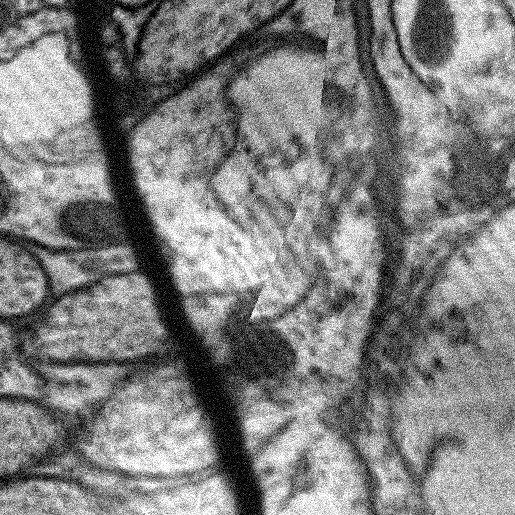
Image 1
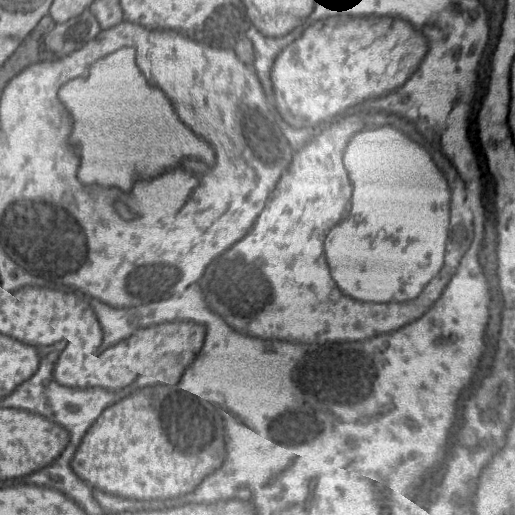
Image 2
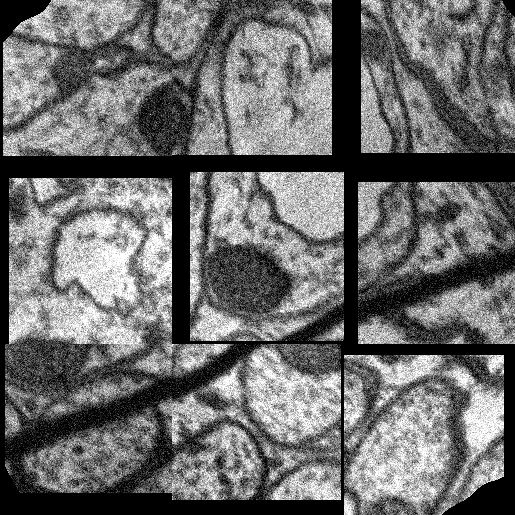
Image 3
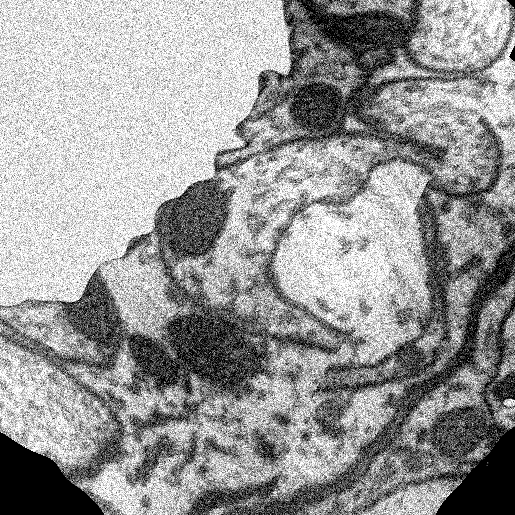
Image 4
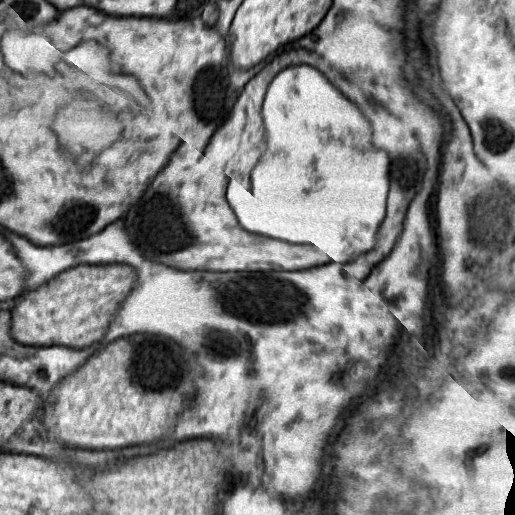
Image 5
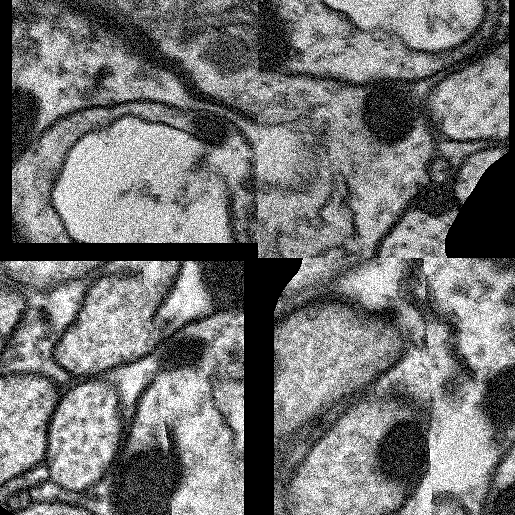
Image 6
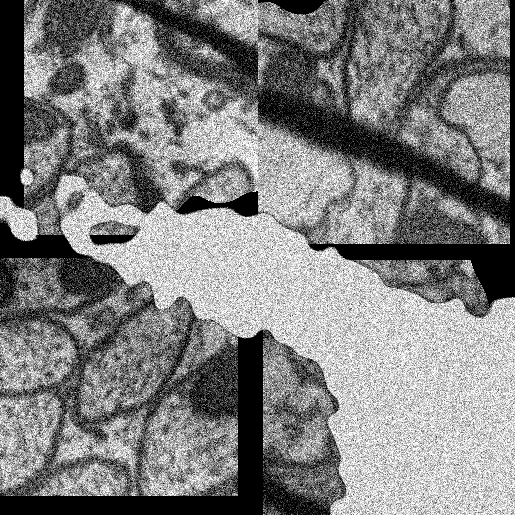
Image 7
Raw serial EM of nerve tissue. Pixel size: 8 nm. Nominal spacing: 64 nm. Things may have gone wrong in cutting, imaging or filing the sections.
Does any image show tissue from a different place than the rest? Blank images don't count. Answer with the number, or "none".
none

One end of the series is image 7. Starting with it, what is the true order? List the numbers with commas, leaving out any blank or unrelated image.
7, 1, 2, 4, 5, 6, 3

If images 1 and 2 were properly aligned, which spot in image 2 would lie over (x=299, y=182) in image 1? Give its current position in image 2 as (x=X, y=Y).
(x=409, y=269)

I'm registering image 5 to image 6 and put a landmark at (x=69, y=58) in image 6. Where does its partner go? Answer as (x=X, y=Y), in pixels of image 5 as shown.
(x=362, y=310)

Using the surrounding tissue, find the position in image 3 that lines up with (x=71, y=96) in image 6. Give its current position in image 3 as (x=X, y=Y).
(x=432, y=243)

